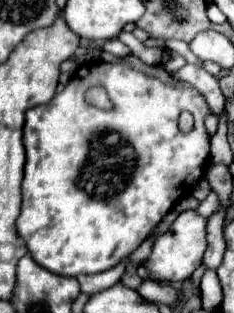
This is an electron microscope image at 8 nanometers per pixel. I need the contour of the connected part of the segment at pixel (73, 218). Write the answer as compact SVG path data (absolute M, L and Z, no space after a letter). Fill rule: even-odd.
M86 64L80 66L76 70L76 76L70 80L70 84L56 94L46 106L36 106L30 108L26 112L26 124L24 124L24 148L26 148L26 166L24 166L24 180L22 180L22 212L16 220L18 226L18 234L24 238L32 258L44 266L46 270L60 274L60 276L78 276L78 274L96 274L96 272L104 272L112 266L116 266L120 260L124 260L128 254L132 254L146 238L148 232L162 220L162 216L174 206L174 202L178 198L184 198L192 192L194 184L202 178L204 168L208 164L208 154L210 154L210 138L208 132L204 128L204 116L208 114L208 106L206 100L188 84L184 84L182 88L172 88L152 76L146 76L126 64ZM92 86L104 86L104 90L108 92L108 98L114 102L114 110L106 112L106 110L98 110L94 106L90 106L84 98L86 90ZM182 110L190 110L194 114L194 128L192 132L182 132L178 128L178 114Z

